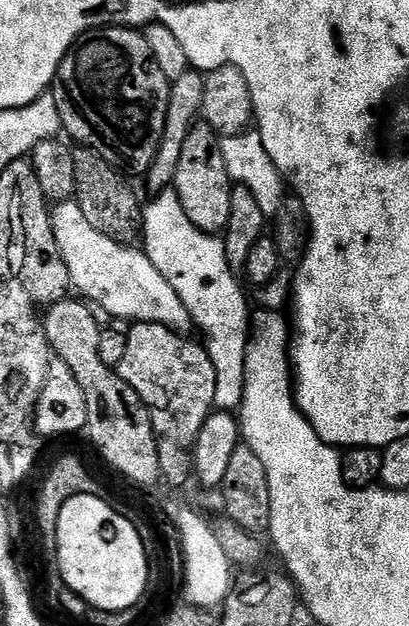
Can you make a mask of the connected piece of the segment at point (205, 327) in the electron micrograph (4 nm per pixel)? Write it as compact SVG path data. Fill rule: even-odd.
M165 190L157 192L151 197L153 200L147 201L146 207L143 209L144 222L142 225L142 251L148 255L150 262L154 262L154 267L158 270L158 274L162 274L162 278L166 278L166 282L170 282L170 286L174 286L174 290L178 294L178 298L182 298L182 304L186 306L186 310L192 318L192 323L198 329L204 331L203 339L206 341L206 347L210 354L210 362L214 362L214 405L221 412L235 413L240 407L242 398L244 397L244 383L246 382L246 346L248 345L248 337L250 335L250 307L248 308L248 300L244 297L244 292L240 289L237 273L232 272L230 262L227 261L226 246L223 239L219 235L203 232L198 230L198 226L194 226L194 222L190 222L190 218L186 218L186 210L182 210L182 202L178 198L175 190Z

